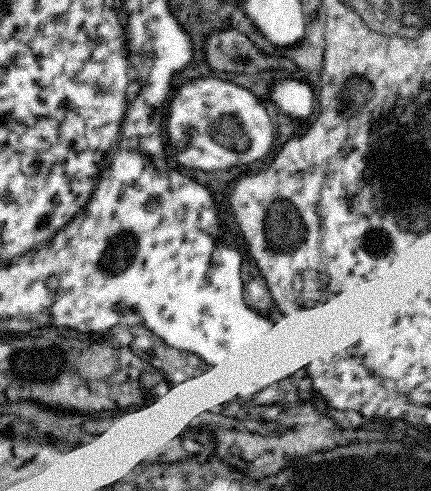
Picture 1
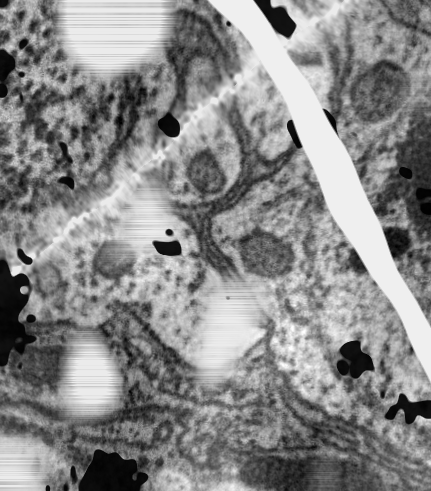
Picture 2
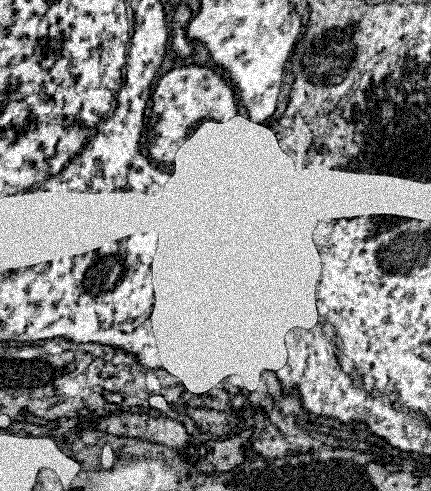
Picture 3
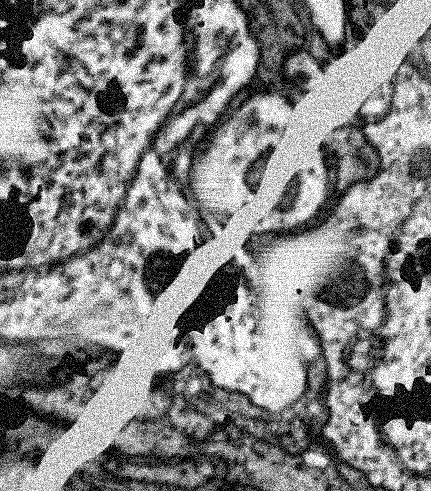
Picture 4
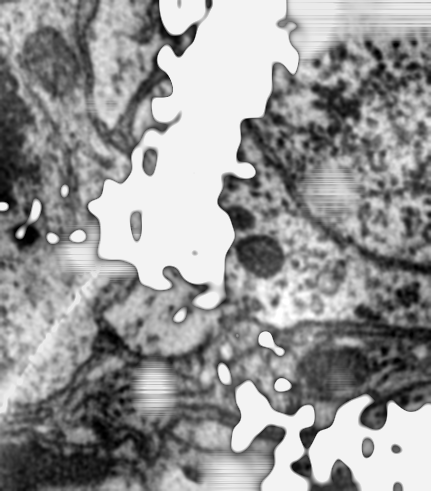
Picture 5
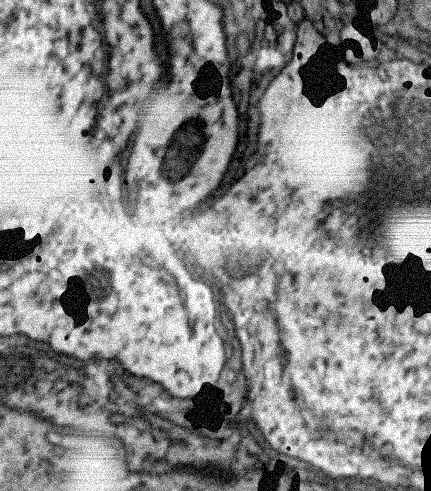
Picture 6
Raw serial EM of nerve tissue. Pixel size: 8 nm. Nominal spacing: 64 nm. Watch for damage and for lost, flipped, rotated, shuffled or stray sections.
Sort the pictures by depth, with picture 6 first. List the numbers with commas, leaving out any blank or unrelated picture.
6, 4, 1, 2, 5, 3

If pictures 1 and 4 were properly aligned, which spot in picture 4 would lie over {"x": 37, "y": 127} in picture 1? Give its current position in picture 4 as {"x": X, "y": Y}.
{"x": 82, "y": 131}

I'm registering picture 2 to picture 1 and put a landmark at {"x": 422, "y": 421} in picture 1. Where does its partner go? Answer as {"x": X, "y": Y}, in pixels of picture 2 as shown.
{"x": 385, "y": 439}

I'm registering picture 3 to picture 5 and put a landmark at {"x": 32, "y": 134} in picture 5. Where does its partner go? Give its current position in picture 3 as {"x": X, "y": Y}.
{"x": 346, "y": 132}

